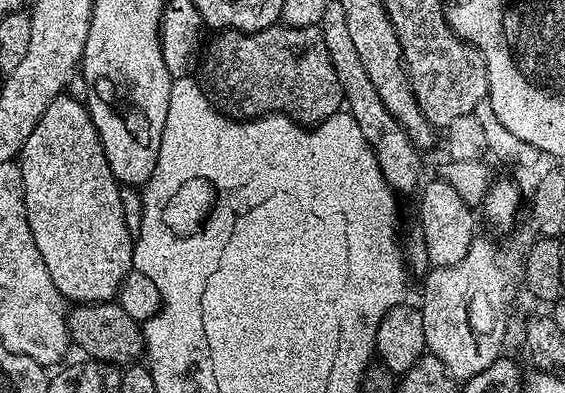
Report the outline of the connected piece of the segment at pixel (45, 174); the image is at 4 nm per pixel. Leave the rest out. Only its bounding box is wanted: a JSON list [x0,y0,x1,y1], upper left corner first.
[18,98,133,304]

